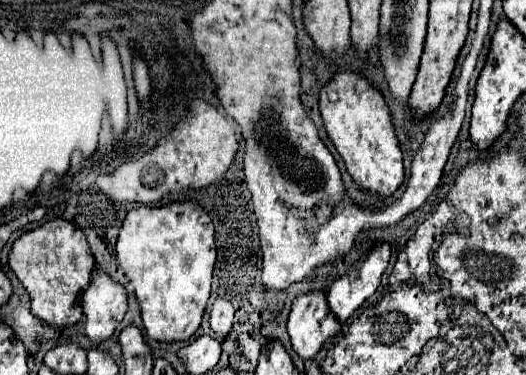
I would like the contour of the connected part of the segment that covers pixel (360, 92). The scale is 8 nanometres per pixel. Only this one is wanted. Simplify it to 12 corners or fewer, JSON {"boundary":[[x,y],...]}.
{"boundary":[[339,70],[319,92],[353,180],[391,196],[403,154],[383,94]]}

